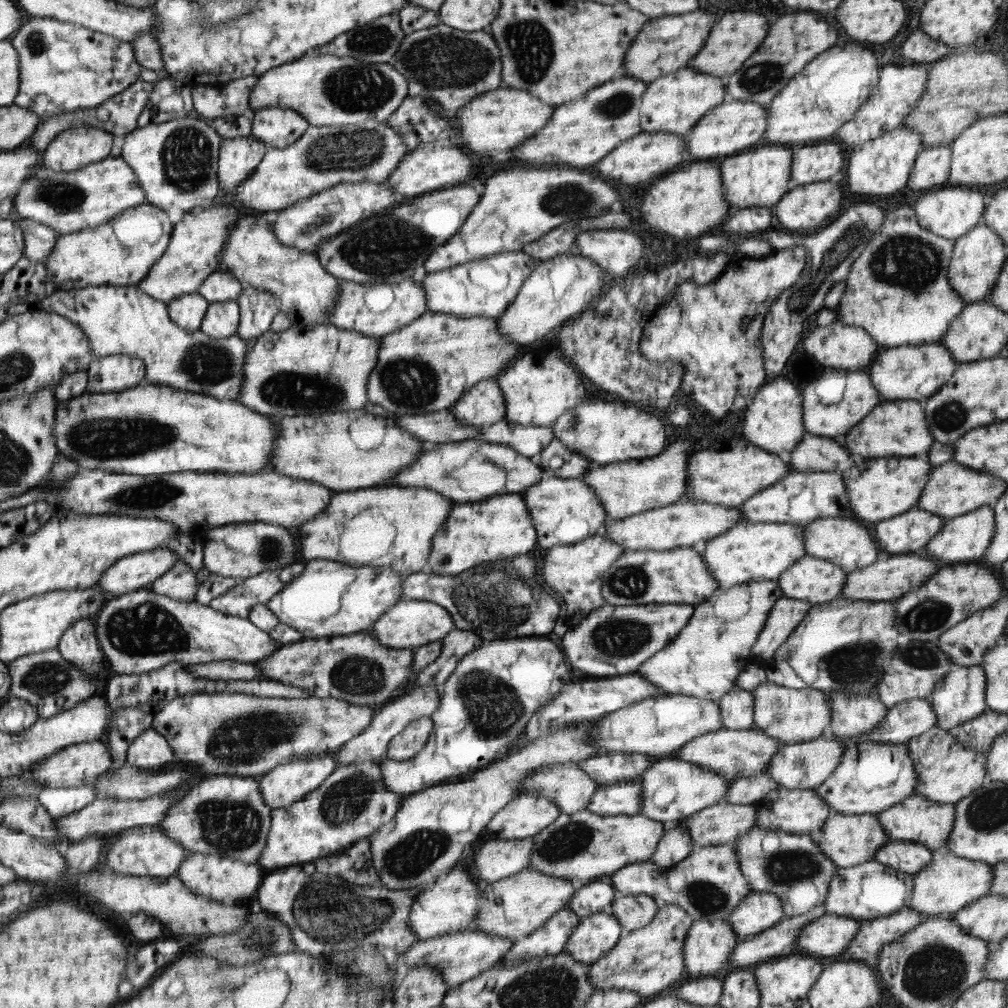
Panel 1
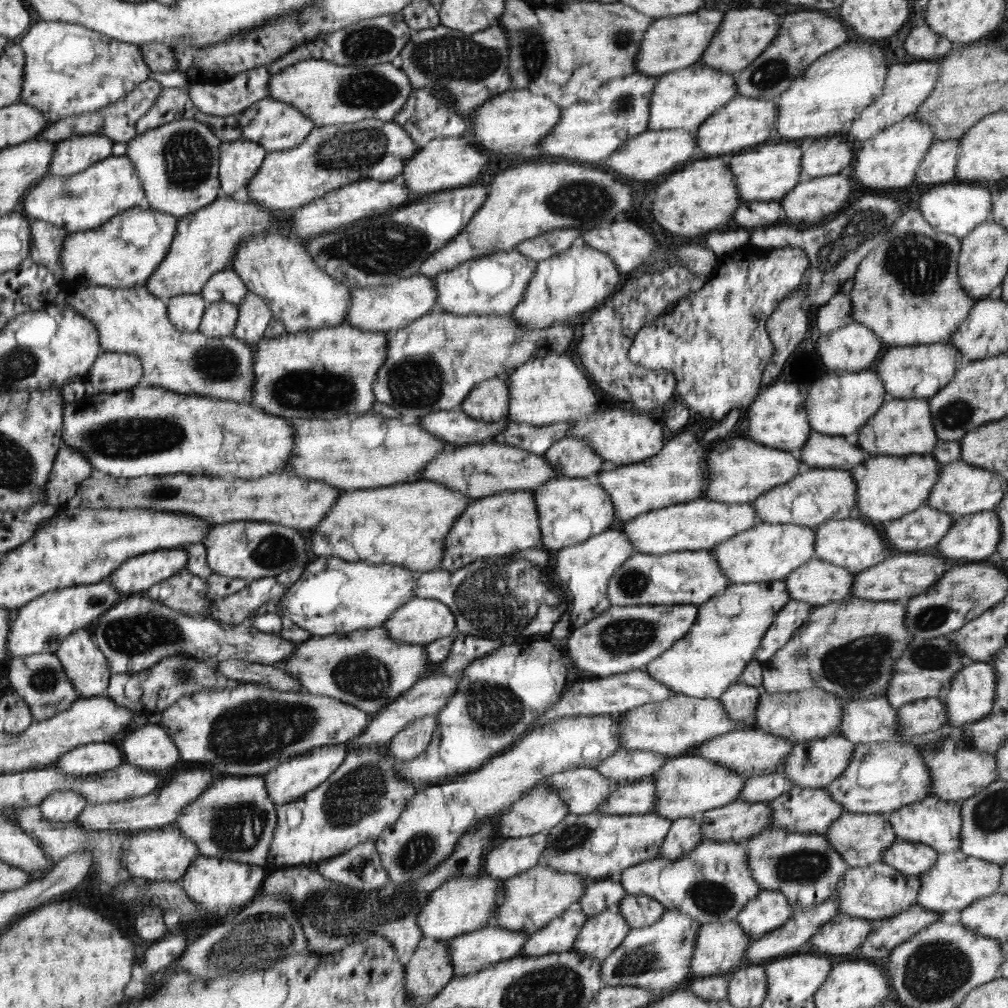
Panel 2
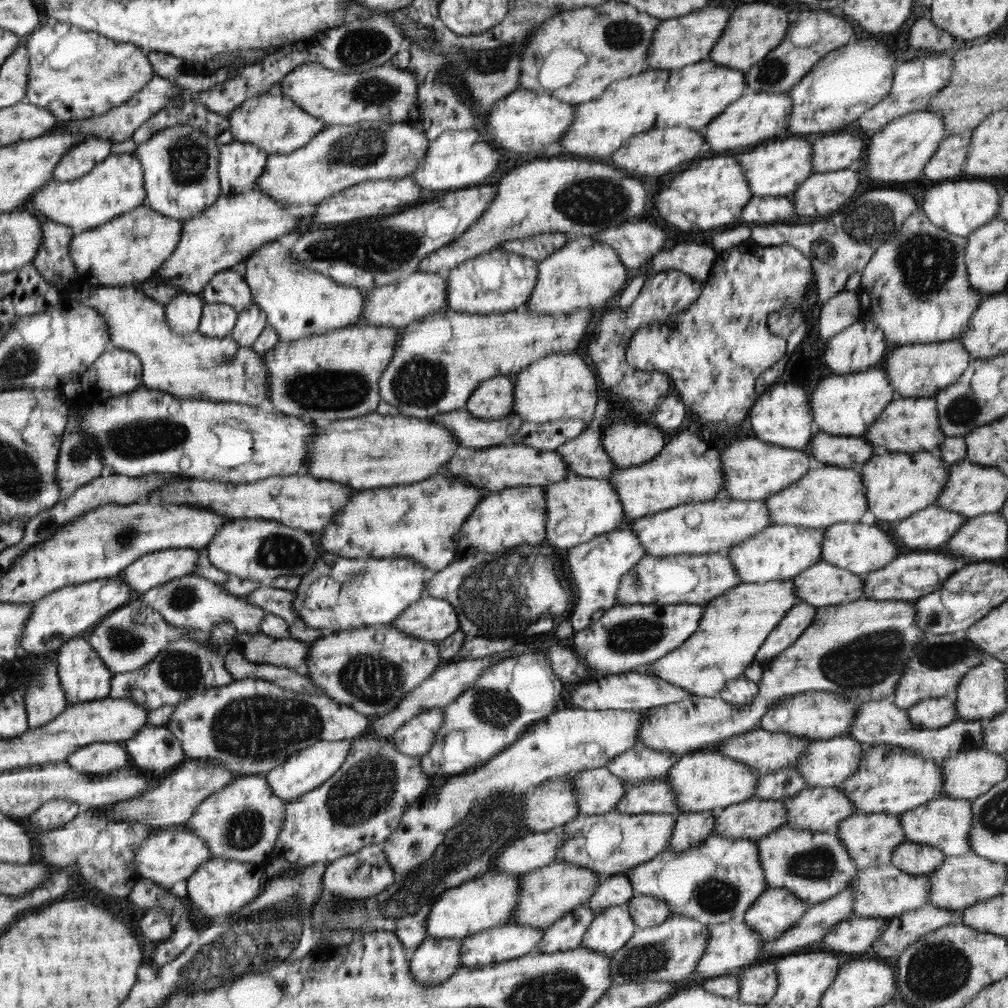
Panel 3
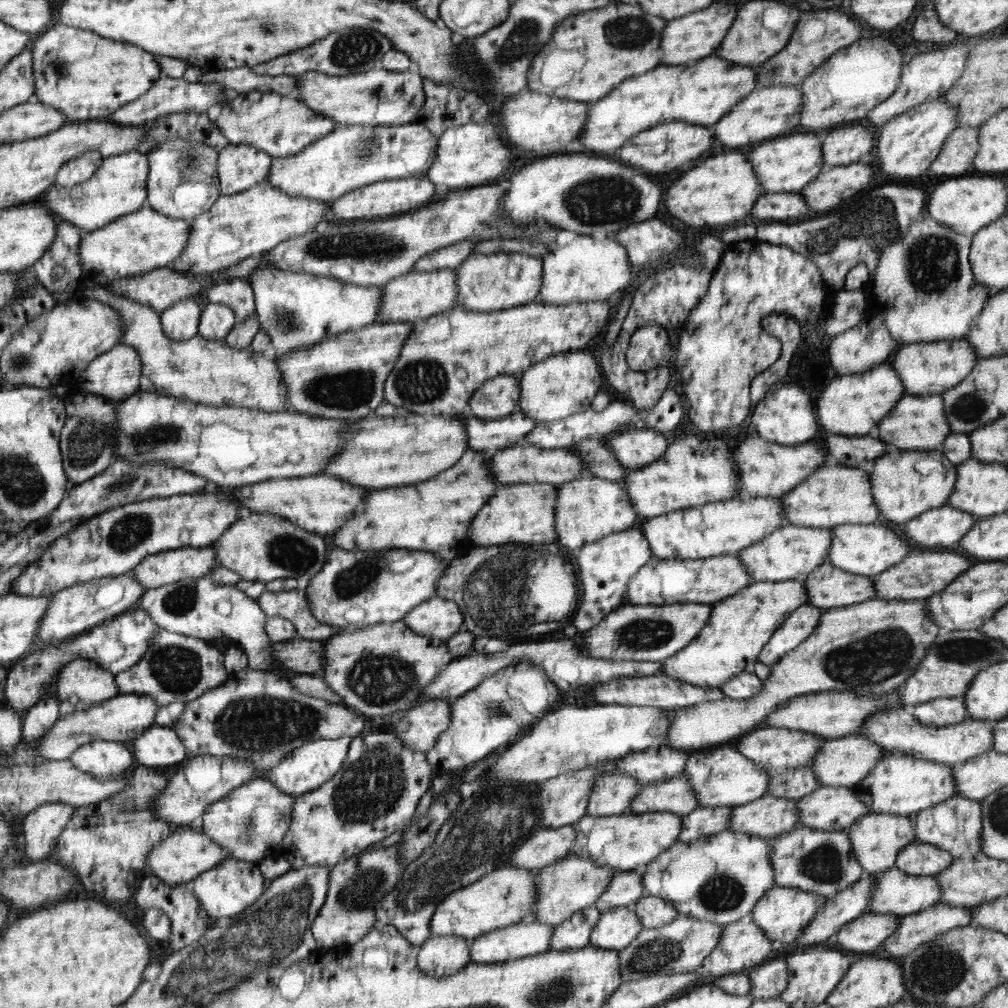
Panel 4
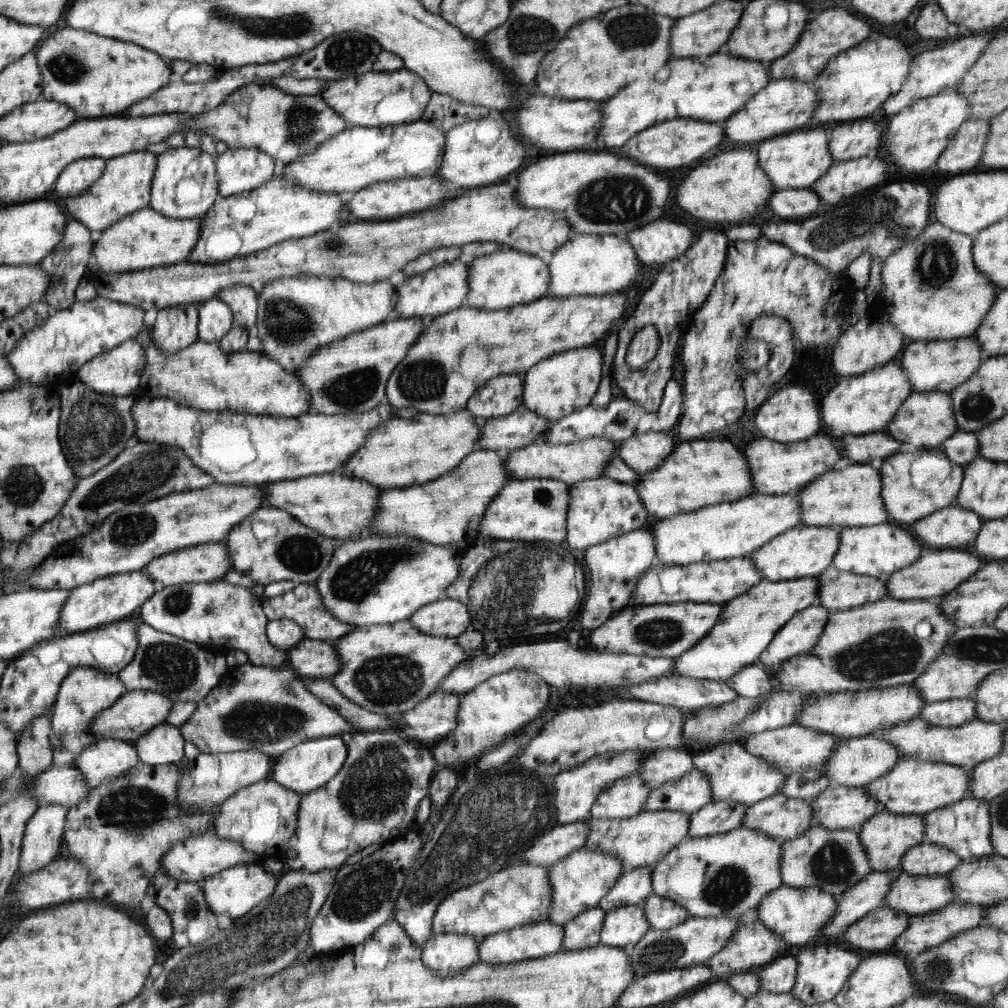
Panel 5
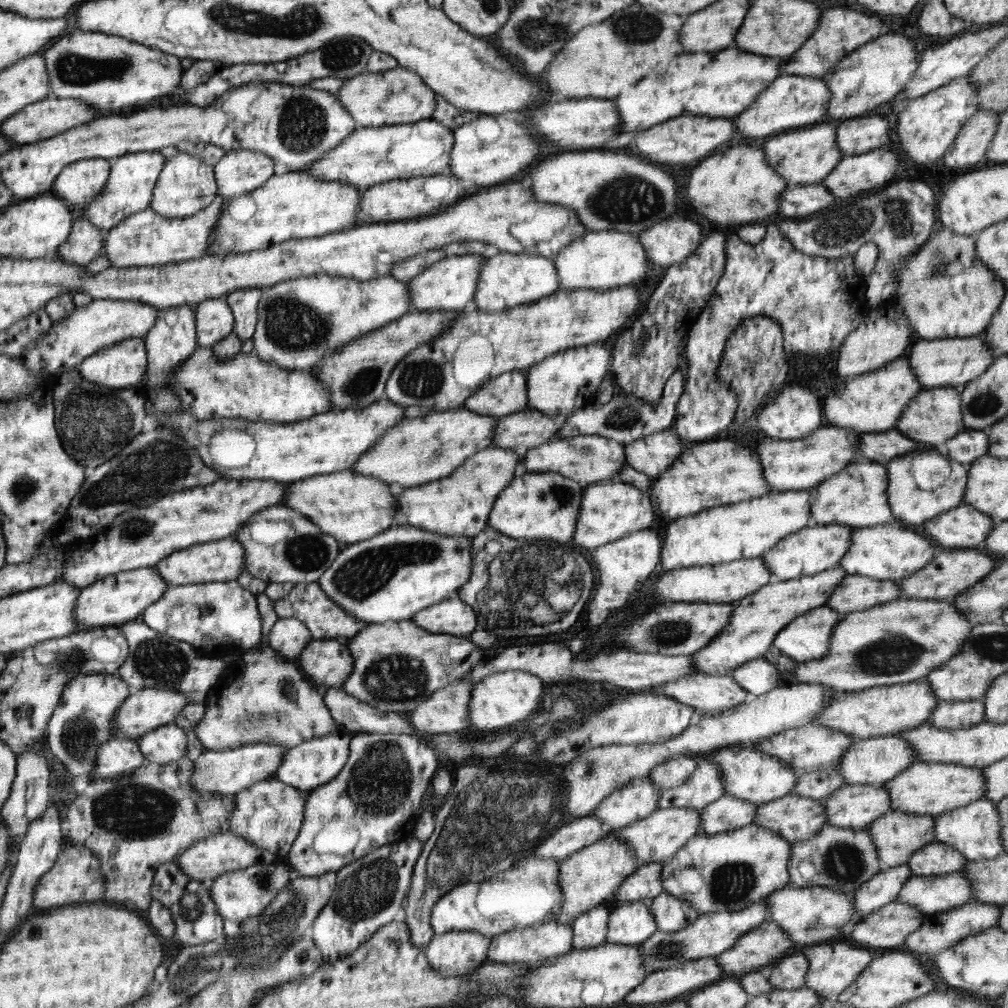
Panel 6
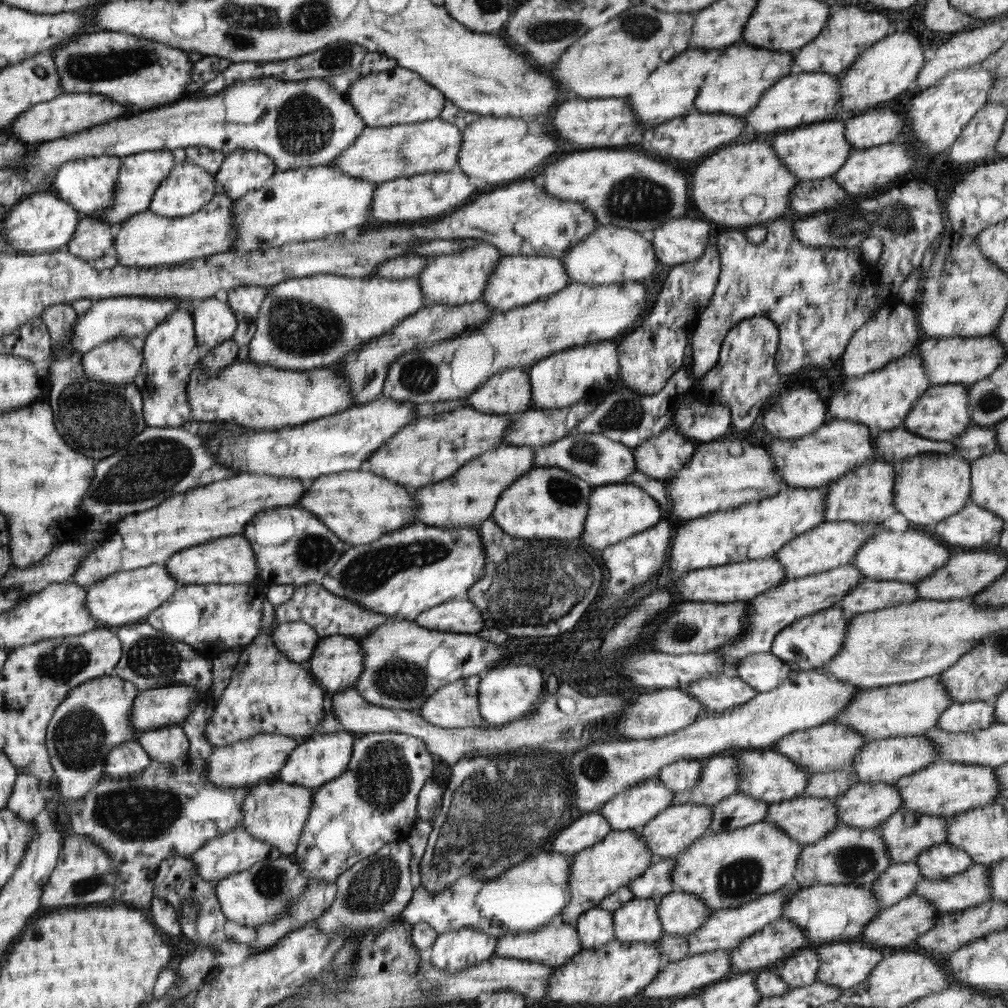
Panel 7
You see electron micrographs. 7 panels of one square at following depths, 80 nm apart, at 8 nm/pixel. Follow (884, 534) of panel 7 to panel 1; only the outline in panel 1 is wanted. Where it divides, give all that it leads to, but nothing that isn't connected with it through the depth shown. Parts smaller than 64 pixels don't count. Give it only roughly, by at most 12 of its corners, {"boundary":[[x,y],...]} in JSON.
{"boundary":[[856,518],[804,526],[808,555],[847,573],[878,558],[873,532]]}

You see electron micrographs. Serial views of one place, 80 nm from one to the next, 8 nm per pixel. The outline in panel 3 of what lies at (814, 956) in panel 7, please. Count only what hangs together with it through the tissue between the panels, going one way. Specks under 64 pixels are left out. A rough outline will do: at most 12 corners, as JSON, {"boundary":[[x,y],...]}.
{"boundary":[[775,964],[739,976],[743,1003],[766,1005],[778,988]]}

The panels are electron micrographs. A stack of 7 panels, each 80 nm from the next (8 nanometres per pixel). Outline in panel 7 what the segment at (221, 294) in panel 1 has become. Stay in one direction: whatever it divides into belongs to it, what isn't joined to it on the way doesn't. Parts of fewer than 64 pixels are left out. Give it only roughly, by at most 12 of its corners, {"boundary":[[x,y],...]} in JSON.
{"boundary":[[246,285],[228,291],[238,320],[233,336],[249,346],[270,287]]}

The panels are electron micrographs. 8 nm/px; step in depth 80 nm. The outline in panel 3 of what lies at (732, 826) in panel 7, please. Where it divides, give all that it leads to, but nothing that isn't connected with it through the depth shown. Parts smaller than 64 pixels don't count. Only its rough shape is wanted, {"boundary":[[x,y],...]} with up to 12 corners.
{"boundary":[[716,812],[676,816],[670,847],[698,846],[716,825]]}

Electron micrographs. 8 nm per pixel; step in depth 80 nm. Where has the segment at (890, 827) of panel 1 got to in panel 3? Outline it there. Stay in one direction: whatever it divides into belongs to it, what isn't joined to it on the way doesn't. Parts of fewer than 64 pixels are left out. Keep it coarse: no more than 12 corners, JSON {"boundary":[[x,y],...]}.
{"boundary":[[939,797],[899,815],[906,842],[971,851],[972,801]]}

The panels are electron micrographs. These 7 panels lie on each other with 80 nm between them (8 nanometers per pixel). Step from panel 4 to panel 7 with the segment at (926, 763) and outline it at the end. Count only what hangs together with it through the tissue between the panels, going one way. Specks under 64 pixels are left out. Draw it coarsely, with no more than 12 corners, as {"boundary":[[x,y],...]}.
{"boundary":[[938,762],[893,784],[902,808],[950,818],[997,803],[991,767]]}

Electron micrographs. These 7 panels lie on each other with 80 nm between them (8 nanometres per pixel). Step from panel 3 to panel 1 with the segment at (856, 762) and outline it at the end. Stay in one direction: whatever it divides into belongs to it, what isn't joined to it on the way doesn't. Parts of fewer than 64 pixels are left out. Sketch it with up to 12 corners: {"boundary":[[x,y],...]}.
{"boundary":[[830,734],[782,744],[765,773],[788,790],[816,789],[846,749]]}

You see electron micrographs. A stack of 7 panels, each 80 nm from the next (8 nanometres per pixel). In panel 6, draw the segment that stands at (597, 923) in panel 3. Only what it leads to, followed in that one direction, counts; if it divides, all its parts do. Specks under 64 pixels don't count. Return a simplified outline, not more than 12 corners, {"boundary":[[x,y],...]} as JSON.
{"boundary":[[649,901],[609,912],[607,942],[640,945],[657,931]]}

